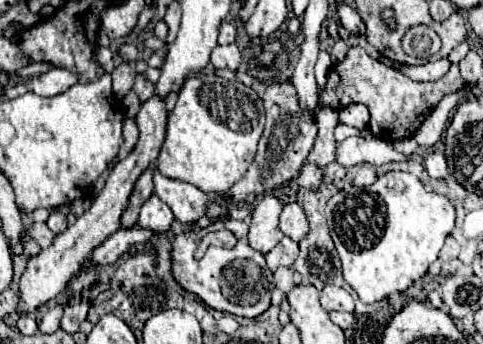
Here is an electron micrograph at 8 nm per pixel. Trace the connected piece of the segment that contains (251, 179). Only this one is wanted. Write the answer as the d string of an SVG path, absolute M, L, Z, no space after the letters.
M285 80L285 82L269 84L263 94L263 104L267 112L263 138L259 140L259 150L245 178L241 178L241 182L237 182L237 186L233 186L229 194L225 194L227 200L231 202L241 202L241 200L253 202L255 196L269 194L275 186L289 182L297 174L297 170L305 164L317 138L317 116L313 110L305 110L299 106L299 98L291 82Z

